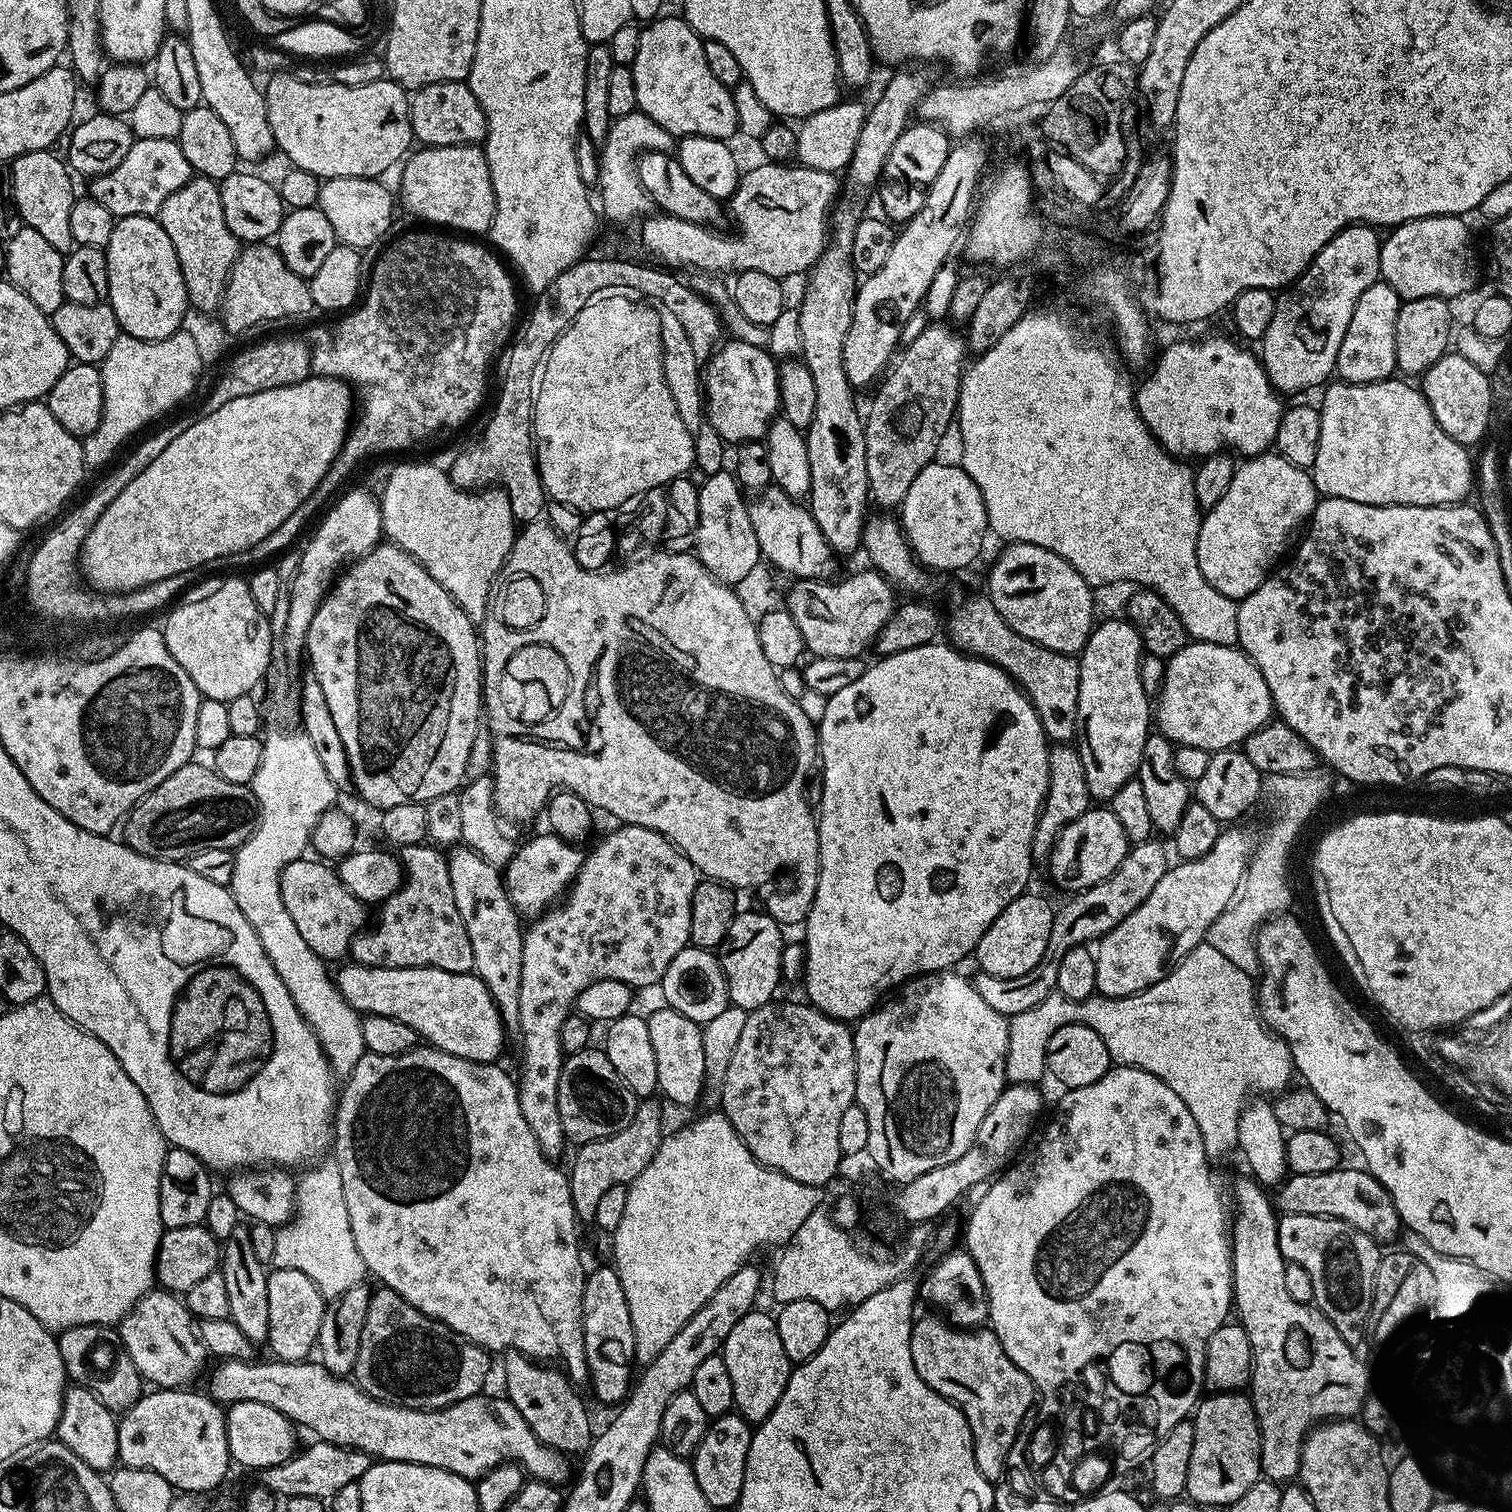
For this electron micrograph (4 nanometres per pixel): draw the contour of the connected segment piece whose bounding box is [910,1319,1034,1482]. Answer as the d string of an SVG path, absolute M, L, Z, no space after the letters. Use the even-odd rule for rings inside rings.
M917 1319L913 1323L910 1354L914 1354L914 1366L926 1386L962 1410L970 1426L978 1470L990 1481L1003 1481L1007 1455L1019 1434L1020 1423L1026 1412L1034 1408L1032 1383L1010 1362L990 1330L961 1330L940 1320Z

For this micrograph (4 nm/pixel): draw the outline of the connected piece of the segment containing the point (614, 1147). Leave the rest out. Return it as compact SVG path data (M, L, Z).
M648 1098L637 1103L630 1126L618 1130L618 1134L591 1140L589 1144L579 1145L575 1149L577 1152L572 1160L572 1168L570 1167L568 1185L572 1191L577 1221L595 1221L602 1194L614 1186L631 1184L634 1178L638 1178L638 1174L642 1174L642 1170L646 1170L646 1166L650 1166L650 1158L658 1154L658 1146L666 1135L666 1127L664 1128L664 1120L660 1117L660 1108L654 1101L655 1099Z

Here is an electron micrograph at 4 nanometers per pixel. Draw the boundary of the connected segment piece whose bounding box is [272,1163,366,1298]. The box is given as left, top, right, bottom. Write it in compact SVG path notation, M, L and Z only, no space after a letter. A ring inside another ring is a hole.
M321 1163L319 1166L321 1168L316 1168L313 1172L308 1172L304 1177L299 1177L298 1183L296 1185L296 1198L294 1201L294 1219L283 1225L276 1233L276 1241L274 1242L274 1258L272 1259L272 1264L278 1269L294 1269L302 1270L302 1274L306 1274L315 1284L320 1287L320 1293L325 1296L325 1298L338 1298L346 1290L350 1290L355 1284L361 1283L365 1279L366 1269L364 1263L362 1262L362 1254L358 1254L358 1246L354 1246L354 1234L350 1230L350 1214L346 1212L346 1198L342 1194L342 1178L340 1177L340 1169Z

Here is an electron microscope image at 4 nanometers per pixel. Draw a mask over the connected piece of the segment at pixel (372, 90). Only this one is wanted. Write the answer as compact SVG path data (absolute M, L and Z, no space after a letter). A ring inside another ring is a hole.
M277 71L263 93L275 147L289 156L292 167L310 170L310 174L324 180L339 176L383 177L383 172L390 171L392 167L395 169L413 147L408 109L410 96L401 84L391 78L370 82L366 86L342 86L302 82L291 71Z

